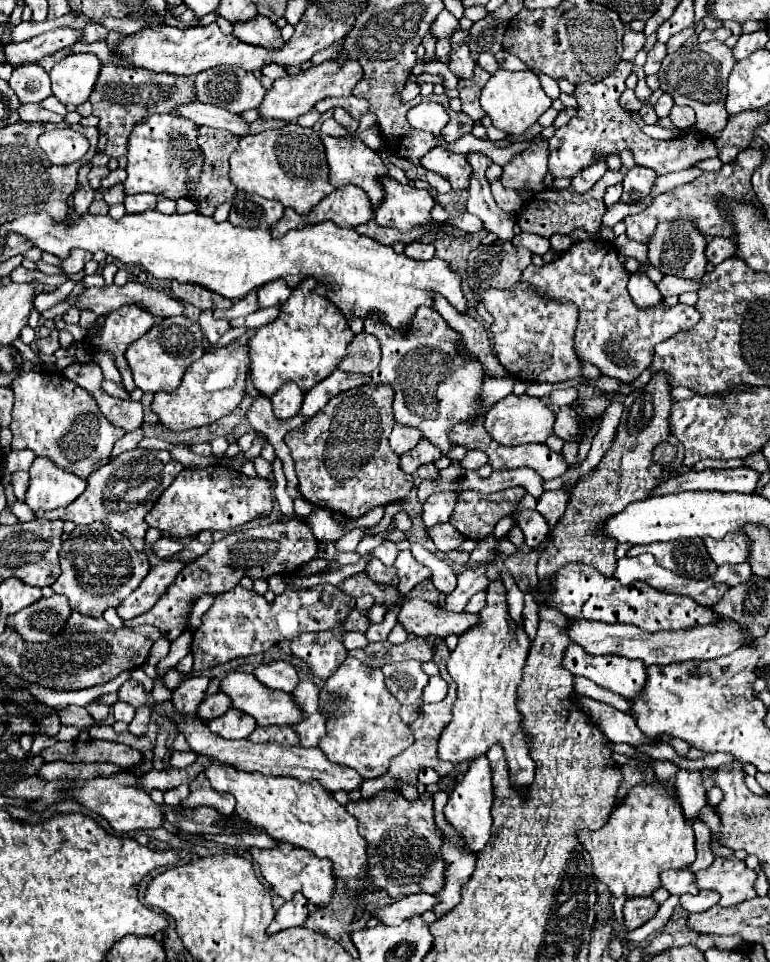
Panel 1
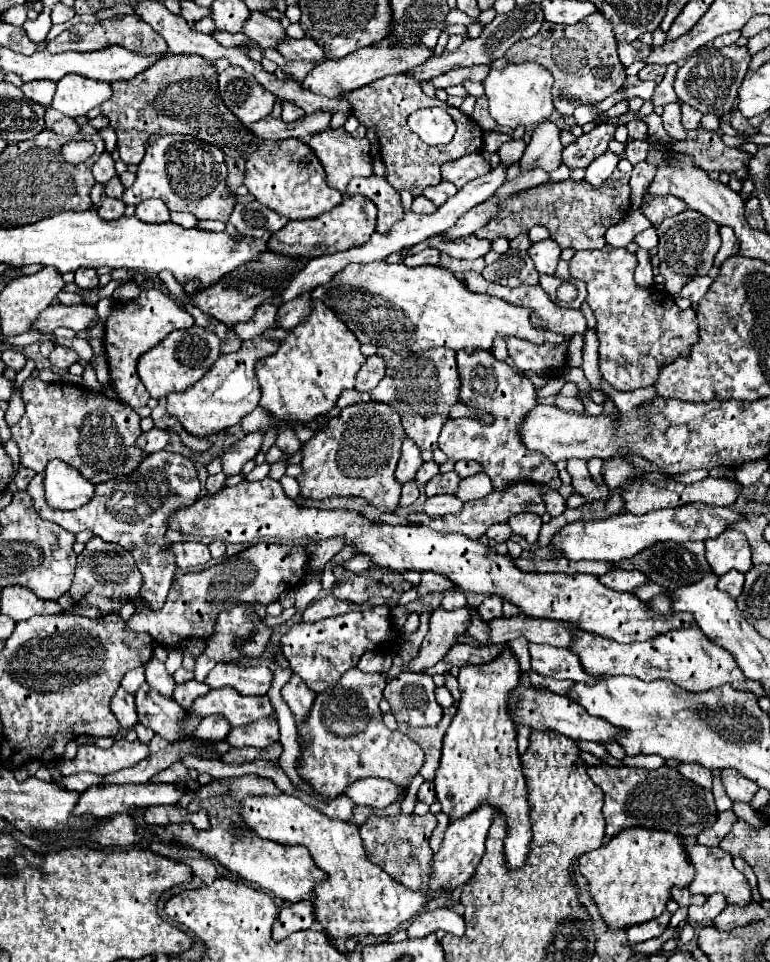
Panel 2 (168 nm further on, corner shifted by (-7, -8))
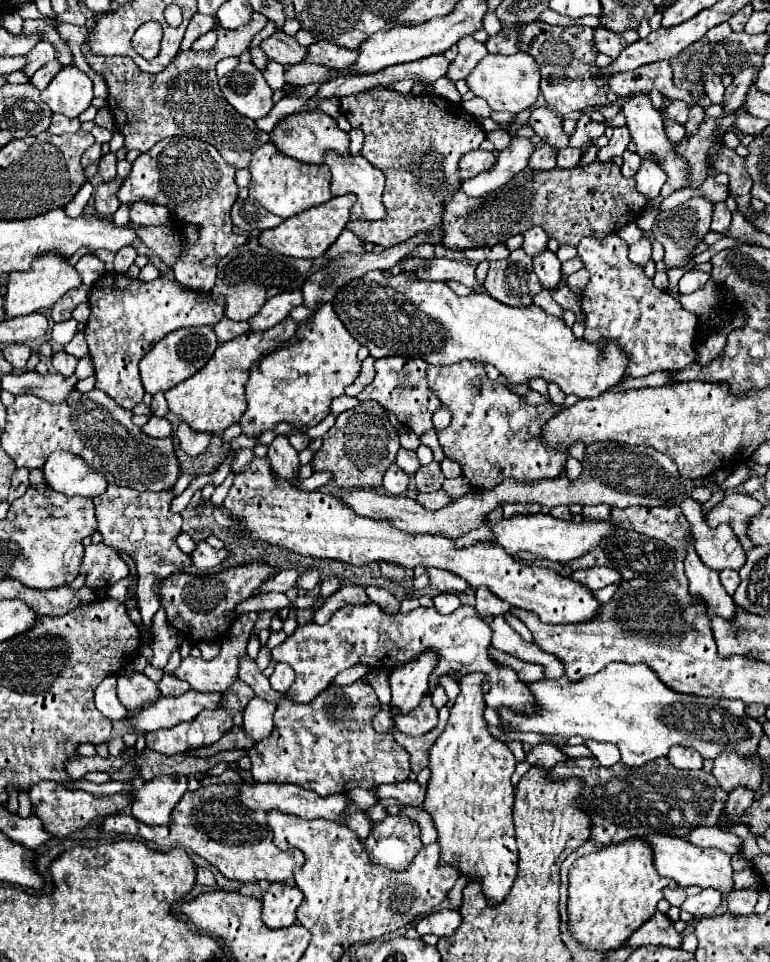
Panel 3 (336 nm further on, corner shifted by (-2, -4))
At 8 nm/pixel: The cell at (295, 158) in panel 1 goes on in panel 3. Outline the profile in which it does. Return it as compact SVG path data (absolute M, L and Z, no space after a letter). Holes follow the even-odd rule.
M274 142L262 144L250 162L250 196L256 198L268 212L274 212L280 218L290 218L302 210L320 206L332 198L330 194L330 170L318 168L314 164L300 164L296 158L286 156L276 148Z

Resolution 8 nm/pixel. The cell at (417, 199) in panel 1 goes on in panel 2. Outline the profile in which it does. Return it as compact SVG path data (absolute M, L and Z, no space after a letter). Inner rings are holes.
M371 176L371 178L353 178L351 182L349 182L349 186L347 186L347 192L343 194L343 196L347 196L347 194L351 194L351 192L359 192L359 194L363 194L365 198L369 198L375 206L377 206L377 210L379 210L379 214L377 214L377 232L379 234L385 234L395 222L399 222L401 218L403 218L403 206L401 206L401 198L399 198L399 192L385 180L385 178L381 178L381 176Z

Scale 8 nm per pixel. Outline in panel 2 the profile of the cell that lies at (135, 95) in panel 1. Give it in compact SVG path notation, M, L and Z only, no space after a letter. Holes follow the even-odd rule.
M179 54L179 68L173 64L175 60L159 60L131 80L111 82L113 96L103 102L101 110L117 132L121 160L139 164L151 134L189 134L223 148L225 156L247 160L259 148L259 138L219 98L215 70L199 54Z

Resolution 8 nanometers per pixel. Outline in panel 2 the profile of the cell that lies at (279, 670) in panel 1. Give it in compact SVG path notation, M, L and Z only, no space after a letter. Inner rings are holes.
M215 666L211 674L207 674L205 684L213 688L235 688L239 694L267 694L273 672L267 666L243 668L243 666Z

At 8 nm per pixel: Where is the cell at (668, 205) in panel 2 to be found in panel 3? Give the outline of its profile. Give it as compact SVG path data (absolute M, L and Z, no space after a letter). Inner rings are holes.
M644 158L634 180L636 180L638 192L644 194L648 200L646 210L652 210L652 202L660 196L660 188L666 182L666 174L662 174L662 170L658 170L658 166L654 166L654 162L646 162L646 158Z

